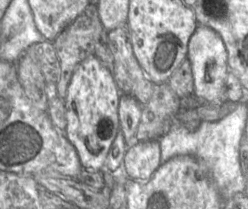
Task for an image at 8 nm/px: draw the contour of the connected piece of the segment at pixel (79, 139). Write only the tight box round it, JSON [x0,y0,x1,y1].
[64,55,121,171]

